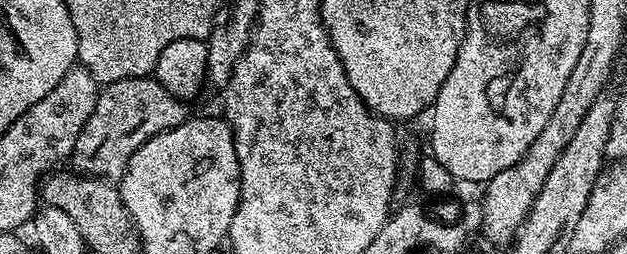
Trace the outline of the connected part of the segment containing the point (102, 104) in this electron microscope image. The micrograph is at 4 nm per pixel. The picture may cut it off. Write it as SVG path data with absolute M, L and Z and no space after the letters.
M153 76L124 78L102 85L95 100L95 112L91 112L87 124L83 124L83 132L79 132L79 140L75 140L72 169L91 178L121 179L131 156L139 147L155 135L173 130L190 117L191 110L185 106L188 105L171 96L171 92L159 85Z

